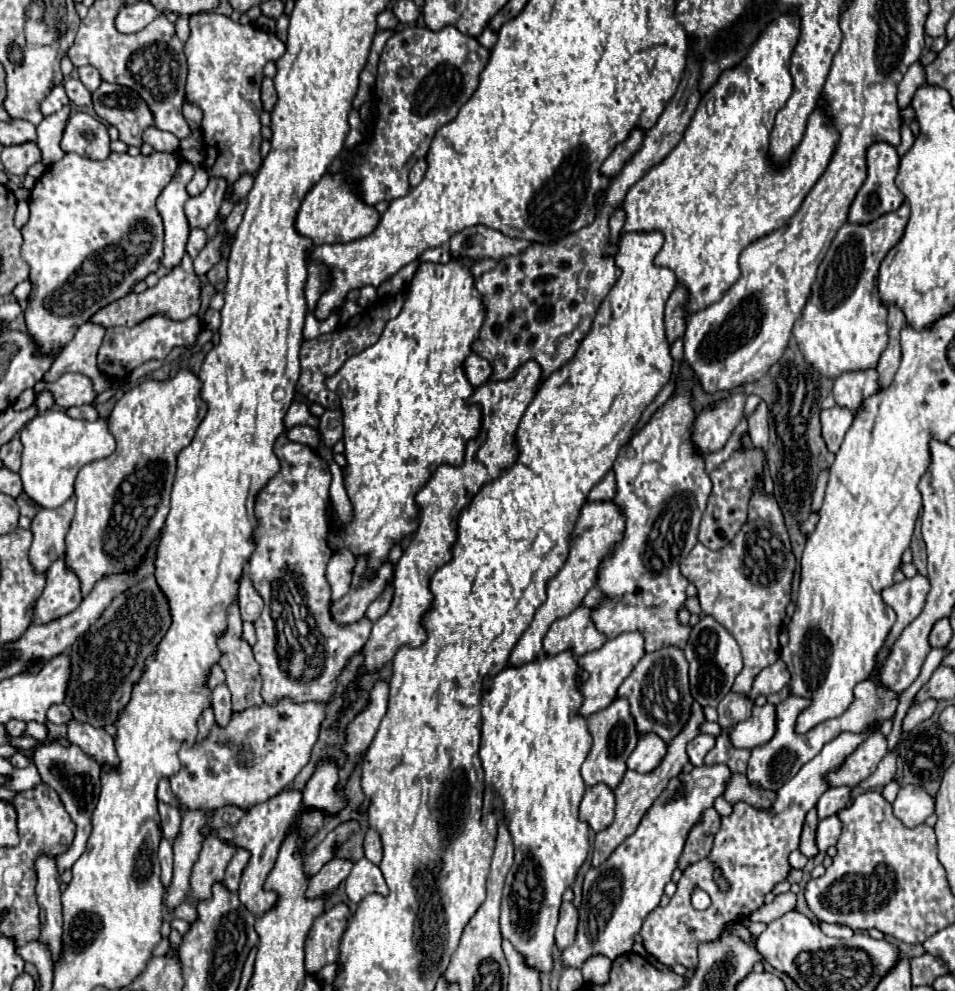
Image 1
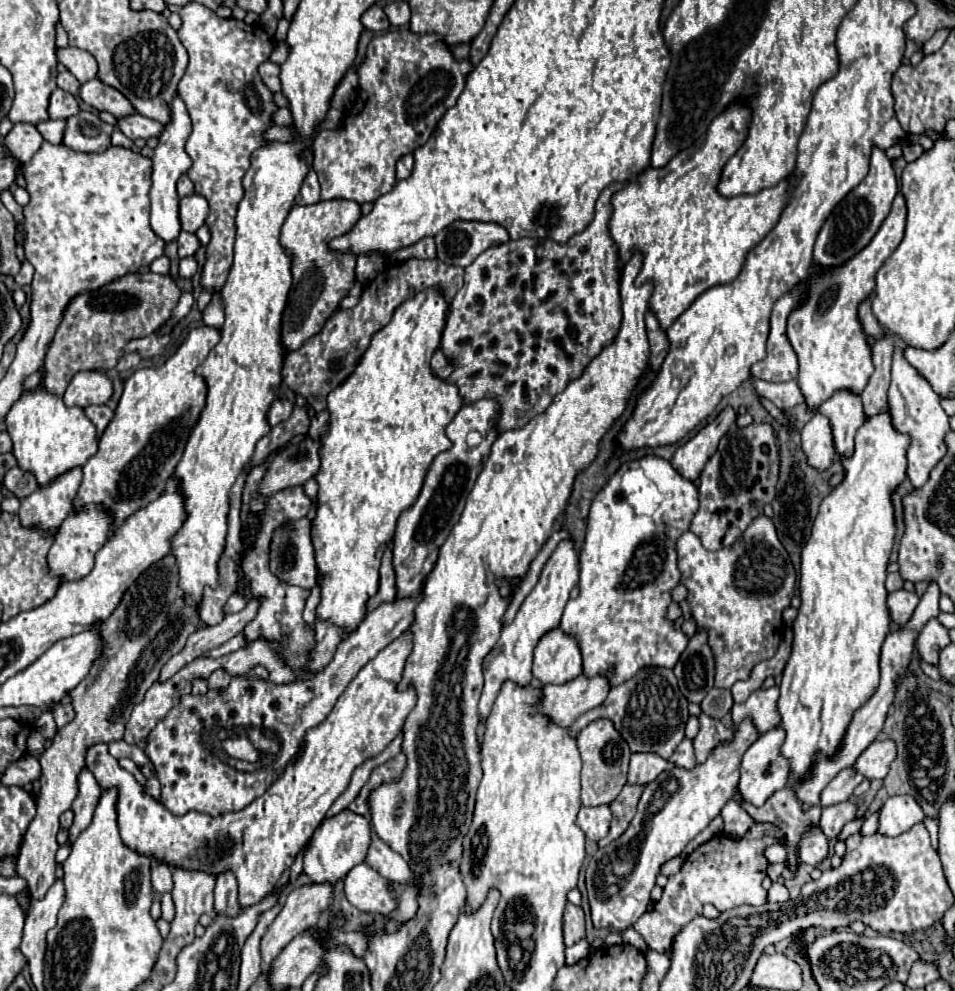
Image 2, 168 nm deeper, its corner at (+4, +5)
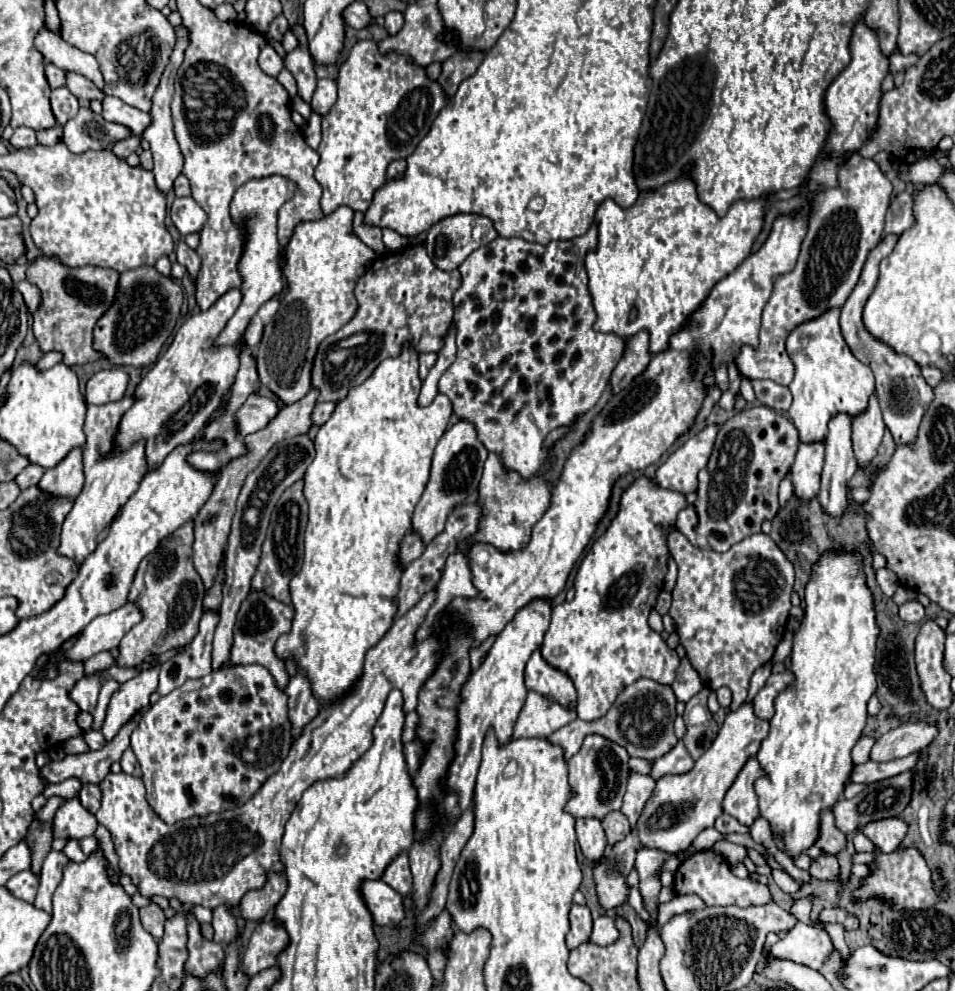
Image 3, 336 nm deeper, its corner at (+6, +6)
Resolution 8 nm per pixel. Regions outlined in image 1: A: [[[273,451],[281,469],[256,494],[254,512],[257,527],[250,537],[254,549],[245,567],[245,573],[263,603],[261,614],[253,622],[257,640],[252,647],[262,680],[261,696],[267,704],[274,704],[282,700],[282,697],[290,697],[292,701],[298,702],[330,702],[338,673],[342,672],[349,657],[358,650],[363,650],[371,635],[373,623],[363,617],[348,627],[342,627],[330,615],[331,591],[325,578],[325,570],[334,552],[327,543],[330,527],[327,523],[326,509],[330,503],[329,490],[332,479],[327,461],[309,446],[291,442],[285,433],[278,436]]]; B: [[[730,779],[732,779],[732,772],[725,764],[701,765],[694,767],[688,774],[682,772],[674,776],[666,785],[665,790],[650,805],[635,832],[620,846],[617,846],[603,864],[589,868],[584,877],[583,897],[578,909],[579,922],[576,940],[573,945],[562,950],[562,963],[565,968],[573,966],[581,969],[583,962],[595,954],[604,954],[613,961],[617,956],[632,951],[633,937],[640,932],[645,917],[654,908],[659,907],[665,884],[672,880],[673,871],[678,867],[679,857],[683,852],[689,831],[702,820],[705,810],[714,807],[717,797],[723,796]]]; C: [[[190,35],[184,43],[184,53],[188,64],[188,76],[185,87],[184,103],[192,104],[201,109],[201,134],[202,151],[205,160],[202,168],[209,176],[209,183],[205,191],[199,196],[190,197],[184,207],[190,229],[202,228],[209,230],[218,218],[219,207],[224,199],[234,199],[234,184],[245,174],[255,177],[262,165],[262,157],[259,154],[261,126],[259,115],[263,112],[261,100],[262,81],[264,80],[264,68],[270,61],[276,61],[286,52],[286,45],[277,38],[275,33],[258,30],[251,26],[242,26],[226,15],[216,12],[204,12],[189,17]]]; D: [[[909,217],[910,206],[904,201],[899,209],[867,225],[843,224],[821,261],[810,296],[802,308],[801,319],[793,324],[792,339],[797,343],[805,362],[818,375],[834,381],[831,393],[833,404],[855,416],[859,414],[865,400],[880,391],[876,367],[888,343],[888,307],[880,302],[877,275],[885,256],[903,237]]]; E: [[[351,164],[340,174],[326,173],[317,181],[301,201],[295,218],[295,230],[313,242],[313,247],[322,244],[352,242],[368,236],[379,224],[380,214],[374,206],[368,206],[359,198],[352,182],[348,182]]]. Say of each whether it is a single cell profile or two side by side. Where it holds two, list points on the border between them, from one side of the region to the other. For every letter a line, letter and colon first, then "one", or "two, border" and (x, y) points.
A: one
B: one
C: two, border (210, 179), (220, 177), (224, 180), (224, 198)
D: two, border (875, 369), (845, 371), (833, 380)
E: one

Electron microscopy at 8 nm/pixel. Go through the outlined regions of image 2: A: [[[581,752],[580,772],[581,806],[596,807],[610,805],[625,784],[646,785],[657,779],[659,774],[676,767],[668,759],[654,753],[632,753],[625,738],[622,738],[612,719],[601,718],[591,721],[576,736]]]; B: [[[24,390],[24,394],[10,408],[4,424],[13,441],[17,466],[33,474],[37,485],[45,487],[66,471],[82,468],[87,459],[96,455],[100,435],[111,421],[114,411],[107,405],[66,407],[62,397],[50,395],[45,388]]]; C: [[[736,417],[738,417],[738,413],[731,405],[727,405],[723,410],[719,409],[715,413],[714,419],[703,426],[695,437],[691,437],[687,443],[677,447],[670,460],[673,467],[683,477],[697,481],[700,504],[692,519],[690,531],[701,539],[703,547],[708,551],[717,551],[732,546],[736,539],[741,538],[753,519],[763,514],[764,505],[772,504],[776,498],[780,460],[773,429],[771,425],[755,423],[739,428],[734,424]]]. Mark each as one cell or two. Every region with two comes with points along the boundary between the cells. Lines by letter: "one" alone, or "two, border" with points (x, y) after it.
A: two, border (632, 753), (629, 756), (627, 765), (628, 783)
B: two, border (83, 408), (82, 411), (90, 420), (99, 436)
C: two, border (733, 423), (719, 439), (716, 451), (706, 461), (697, 480)

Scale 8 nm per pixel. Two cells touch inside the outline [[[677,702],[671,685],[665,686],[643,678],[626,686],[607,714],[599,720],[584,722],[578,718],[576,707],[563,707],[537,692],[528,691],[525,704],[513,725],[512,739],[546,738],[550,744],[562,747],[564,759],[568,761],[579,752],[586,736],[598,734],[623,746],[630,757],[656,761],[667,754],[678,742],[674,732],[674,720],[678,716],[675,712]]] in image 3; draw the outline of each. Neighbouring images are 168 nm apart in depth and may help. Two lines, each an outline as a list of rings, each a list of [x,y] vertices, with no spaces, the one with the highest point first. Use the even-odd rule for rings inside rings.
[[[648,678],[639,679],[626,686],[607,714],[591,722],[584,722],[578,717],[559,730],[553,732],[547,741],[554,746],[562,747],[563,756],[568,761],[579,752],[580,746],[588,735],[598,734],[603,738],[623,746],[630,757],[646,758],[647,761],[656,761],[678,742],[674,732],[674,720],[676,714],[677,699],[670,686],[658,684]]]
[[[528,691],[525,704],[513,725],[512,739],[547,739],[577,717],[576,707],[563,707],[537,692]]]

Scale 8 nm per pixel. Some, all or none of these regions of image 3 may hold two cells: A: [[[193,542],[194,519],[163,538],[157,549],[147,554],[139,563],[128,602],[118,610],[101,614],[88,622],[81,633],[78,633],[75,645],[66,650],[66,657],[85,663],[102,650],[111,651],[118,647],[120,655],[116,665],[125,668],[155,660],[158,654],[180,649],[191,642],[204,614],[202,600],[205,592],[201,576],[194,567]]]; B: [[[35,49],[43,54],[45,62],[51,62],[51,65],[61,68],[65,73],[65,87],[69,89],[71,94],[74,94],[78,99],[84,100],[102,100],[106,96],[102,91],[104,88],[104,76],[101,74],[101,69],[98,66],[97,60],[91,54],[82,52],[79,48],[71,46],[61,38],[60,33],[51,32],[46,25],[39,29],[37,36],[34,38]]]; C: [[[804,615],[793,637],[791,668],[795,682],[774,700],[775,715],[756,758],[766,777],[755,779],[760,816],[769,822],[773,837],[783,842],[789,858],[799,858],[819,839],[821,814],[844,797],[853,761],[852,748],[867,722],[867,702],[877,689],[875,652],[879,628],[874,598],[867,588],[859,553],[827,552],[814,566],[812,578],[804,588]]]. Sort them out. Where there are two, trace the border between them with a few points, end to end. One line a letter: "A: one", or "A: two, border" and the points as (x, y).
A: two, border (128, 601), (136, 603), (142, 611), (142, 618), (120, 640), (118, 647)
B: two, border (66, 73), (68, 71), (80, 73), (101, 89)
C: one

